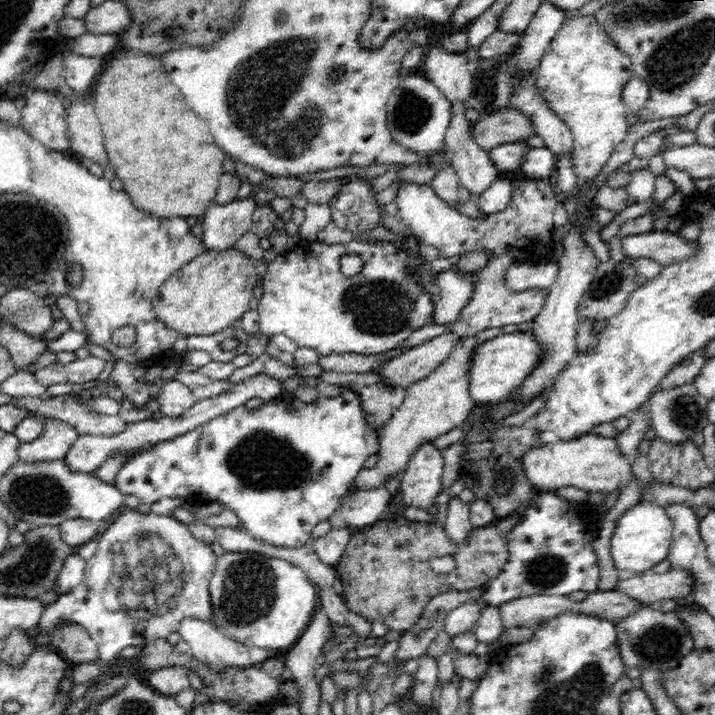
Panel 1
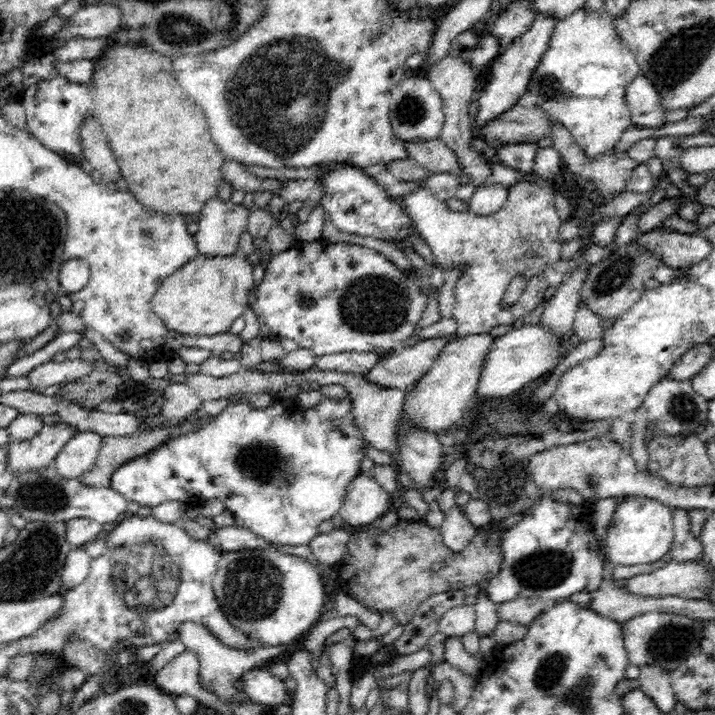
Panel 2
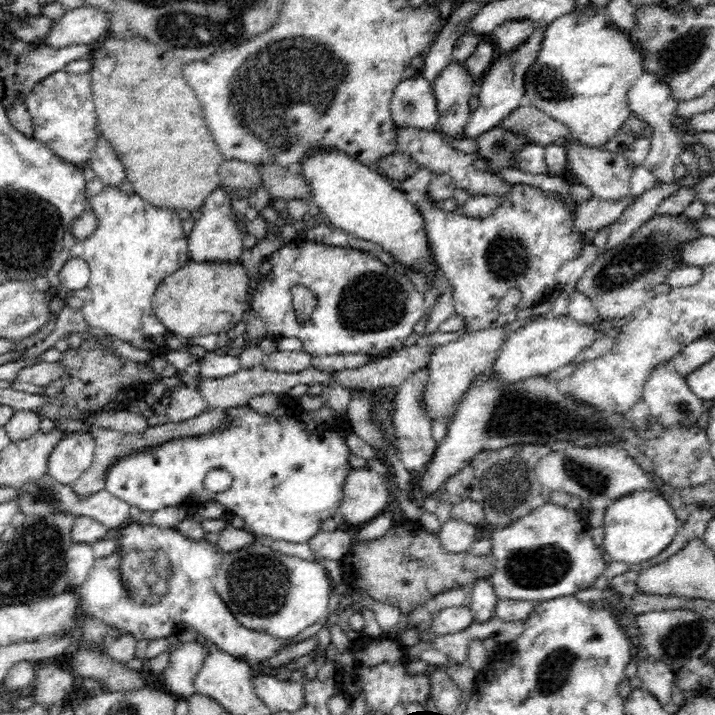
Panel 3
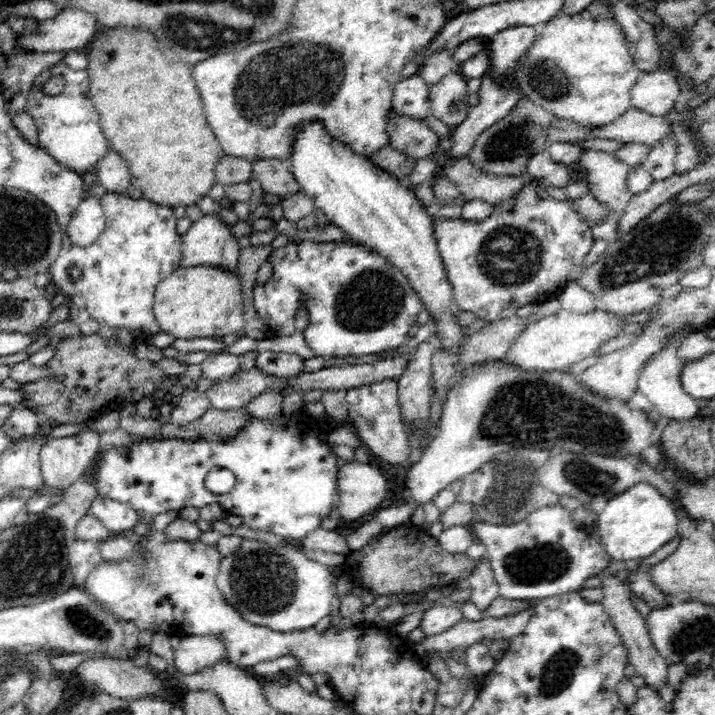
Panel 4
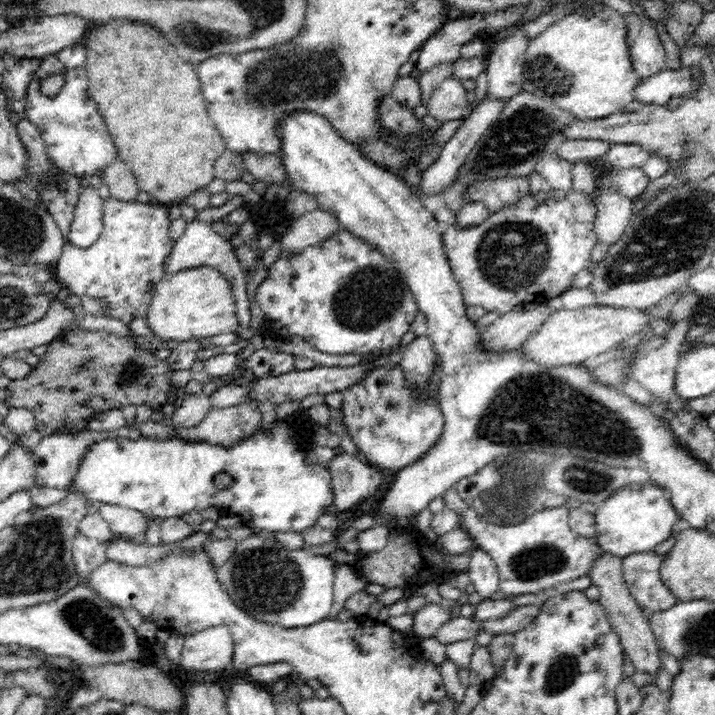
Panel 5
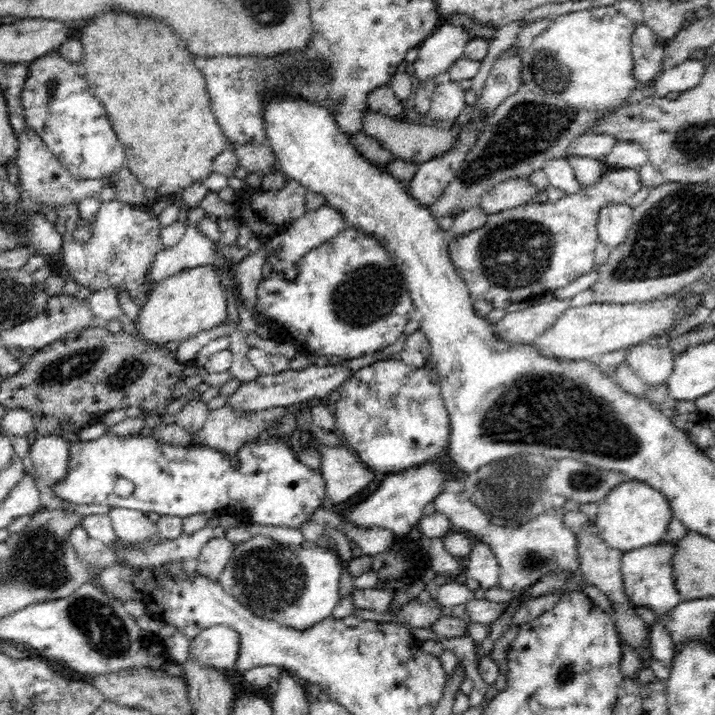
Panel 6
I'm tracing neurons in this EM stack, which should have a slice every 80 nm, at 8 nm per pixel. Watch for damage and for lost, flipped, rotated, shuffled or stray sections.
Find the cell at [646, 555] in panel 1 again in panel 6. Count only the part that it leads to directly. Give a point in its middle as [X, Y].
[634, 516]

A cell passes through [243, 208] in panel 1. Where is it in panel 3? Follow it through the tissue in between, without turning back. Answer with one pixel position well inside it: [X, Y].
[215, 237]

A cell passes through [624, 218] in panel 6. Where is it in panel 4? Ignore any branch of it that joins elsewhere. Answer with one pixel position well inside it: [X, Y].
[607, 179]

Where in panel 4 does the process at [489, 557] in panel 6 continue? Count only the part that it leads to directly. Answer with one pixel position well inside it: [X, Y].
[484, 588]

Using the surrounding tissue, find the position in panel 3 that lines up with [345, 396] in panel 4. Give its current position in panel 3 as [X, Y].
[345, 396]

